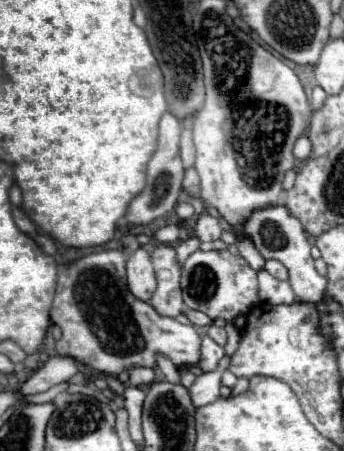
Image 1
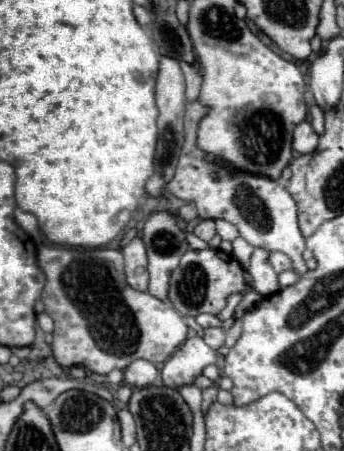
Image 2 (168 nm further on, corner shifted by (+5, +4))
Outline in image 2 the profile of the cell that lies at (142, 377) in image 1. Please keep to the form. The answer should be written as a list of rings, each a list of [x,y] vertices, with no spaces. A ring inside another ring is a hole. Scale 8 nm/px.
[[[135,360],[125,370],[125,382],[135,388],[145,388],[145,386],[153,384],[157,374],[159,374],[159,370],[155,364],[151,364],[147,360]]]

